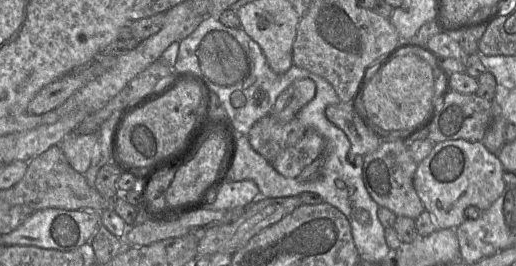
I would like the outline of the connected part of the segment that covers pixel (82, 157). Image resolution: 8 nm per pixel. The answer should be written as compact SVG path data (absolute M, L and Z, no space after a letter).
M72 132L59 144L71 167L78 173L84 174L90 166L92 151L98 136Z

